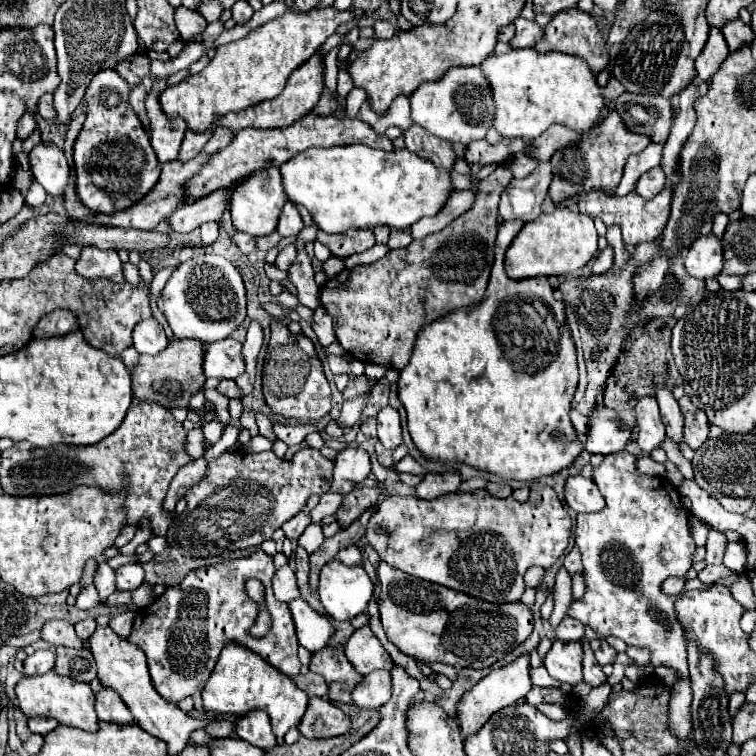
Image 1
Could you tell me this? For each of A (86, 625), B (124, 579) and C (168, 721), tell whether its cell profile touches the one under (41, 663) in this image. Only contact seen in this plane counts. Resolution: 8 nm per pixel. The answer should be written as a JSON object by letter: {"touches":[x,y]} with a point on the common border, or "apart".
{"A":"apart","B":"apart","C":"apart"}

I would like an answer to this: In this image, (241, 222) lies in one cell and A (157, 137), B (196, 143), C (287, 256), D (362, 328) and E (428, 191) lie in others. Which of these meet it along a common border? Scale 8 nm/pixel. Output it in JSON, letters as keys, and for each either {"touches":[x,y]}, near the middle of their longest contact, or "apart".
{"A":"apart","B":"apart","C":"apart","D":"apart","E":{"touches":[282,185]}}

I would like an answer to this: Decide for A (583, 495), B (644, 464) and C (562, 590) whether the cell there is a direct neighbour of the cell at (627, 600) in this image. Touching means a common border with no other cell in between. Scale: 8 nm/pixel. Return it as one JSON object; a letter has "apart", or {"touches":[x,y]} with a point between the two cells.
{"A":{"touches":[600,494]},"B":{"touches":[646,474]},"C":{"touches":[568,607]}}

